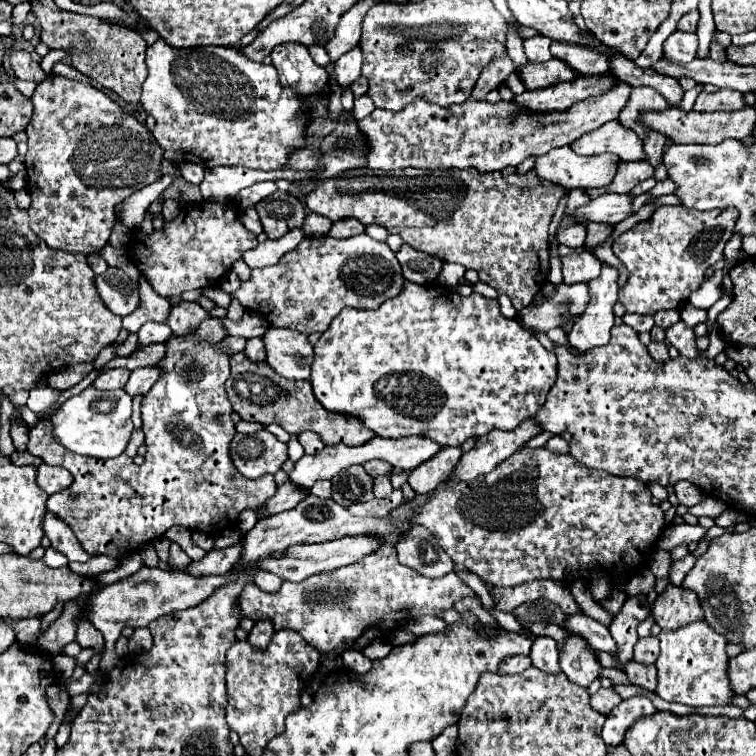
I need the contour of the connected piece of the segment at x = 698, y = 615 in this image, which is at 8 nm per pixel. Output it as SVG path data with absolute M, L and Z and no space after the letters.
M669 585L653 601L651 615L661 629L677 629L703 619L703 609L691 589Z

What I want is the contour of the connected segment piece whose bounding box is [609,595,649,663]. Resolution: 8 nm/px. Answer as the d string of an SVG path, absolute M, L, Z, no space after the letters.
M627 595L625 605L613 617L609 631L613 639L617 641L617 653L615 657L621 663L627 663L633 659L633 645L637 643L637 625L649 617L649 601L647 595Z

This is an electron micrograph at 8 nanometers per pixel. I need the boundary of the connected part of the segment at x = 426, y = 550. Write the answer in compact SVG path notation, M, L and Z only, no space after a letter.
M413 527L397 545L399 561L425 577L441 577L453 571L453 561L437 545L437 539L425 527Z

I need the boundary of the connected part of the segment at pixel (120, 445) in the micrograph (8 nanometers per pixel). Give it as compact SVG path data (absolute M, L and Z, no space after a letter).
M89 385L85 391L65 401L49 421L53 425L53 437L69 451L97 459L113 459L125 451L133 433L131 397L123 389L99 391Z

